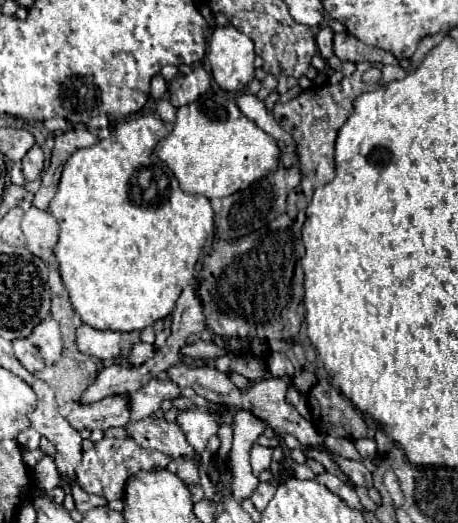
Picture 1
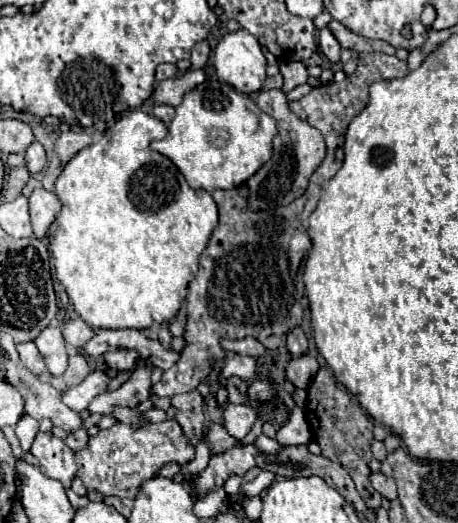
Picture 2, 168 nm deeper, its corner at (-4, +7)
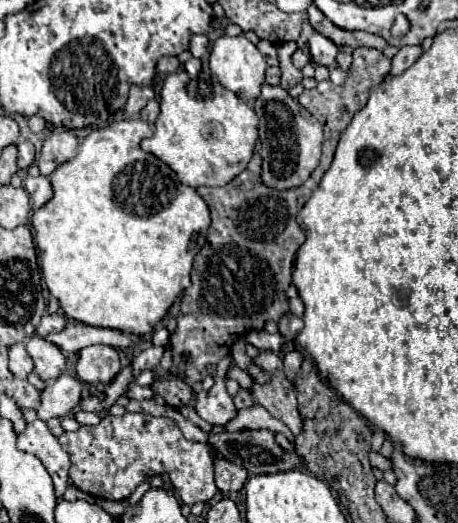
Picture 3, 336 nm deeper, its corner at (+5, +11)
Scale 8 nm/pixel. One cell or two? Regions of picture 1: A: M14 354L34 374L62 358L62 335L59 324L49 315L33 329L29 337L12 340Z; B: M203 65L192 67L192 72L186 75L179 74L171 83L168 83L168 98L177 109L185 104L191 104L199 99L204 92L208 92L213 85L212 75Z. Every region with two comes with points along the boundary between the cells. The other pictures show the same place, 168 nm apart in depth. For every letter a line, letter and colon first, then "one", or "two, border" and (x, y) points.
A: two, border (28, 337), (38, 351), (46, 364)
B: one

